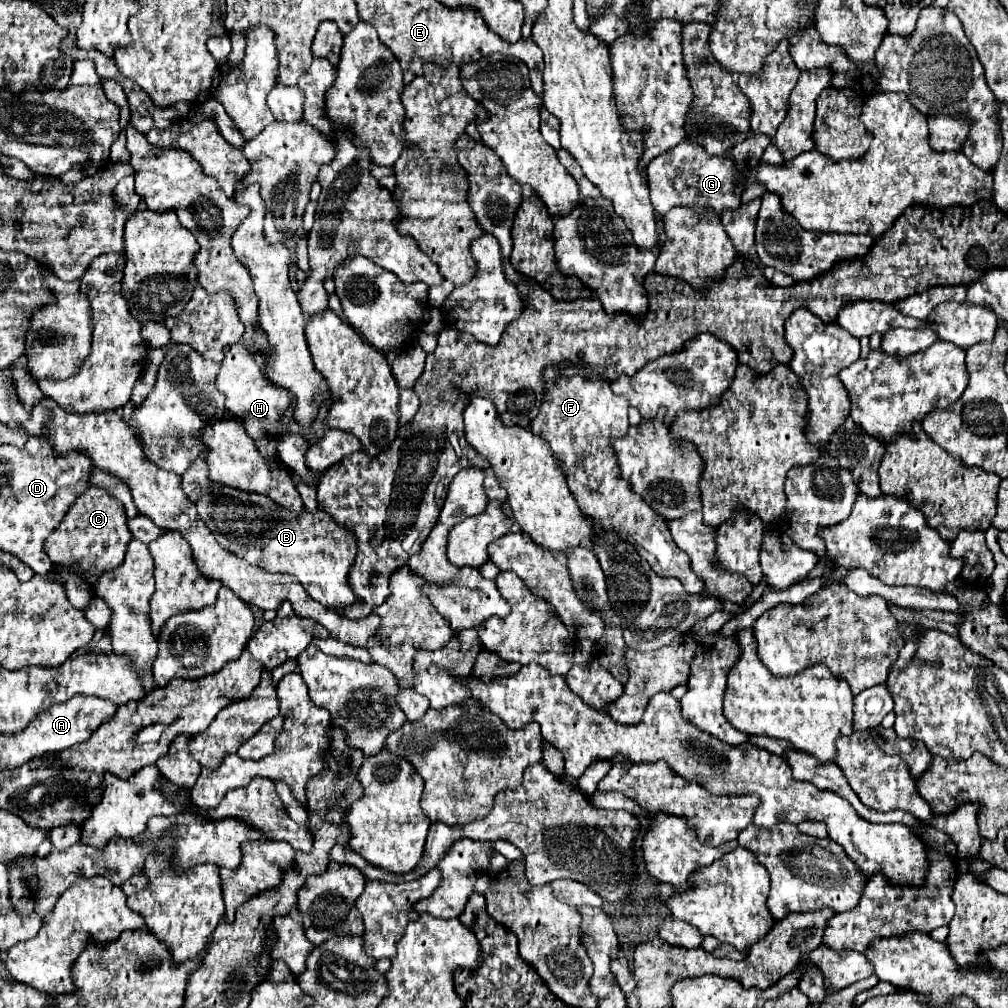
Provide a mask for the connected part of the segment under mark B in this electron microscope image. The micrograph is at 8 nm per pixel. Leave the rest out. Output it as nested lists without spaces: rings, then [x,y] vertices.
[[[202,457],[184,471],[182,489],[196,505],[198,515],[214,533],[216,541],[236,557],[242,557],[256,567],[260,565],[270,573],[288,573],[296,577],[306,593],[328,609],[338,611],[358,603],[358,597],[348,583],[348,571],[356,557],[356,539],[352,533],[344,533],[328,513],[322,513],[320,509],[314,513],[302,509],[300,515],[294,515],[270,499],[264,499],[266,503],[262,505],[258,493],[216,485],[208,481]]]

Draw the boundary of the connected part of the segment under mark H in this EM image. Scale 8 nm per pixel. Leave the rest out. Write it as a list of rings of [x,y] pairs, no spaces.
[[[242,343],[224,347],[224,361],[222,361],[220,373],[216,377],[216,389],[226,397],[226,411],[234,419],[244,423],[244,429],[248,431],[248,435],[252,439],[276,435],[276,423],[280,421],[280,417],[284,415],[284,411],[290,403],[288,391],[264,381],[256,359],[244,349]]]

